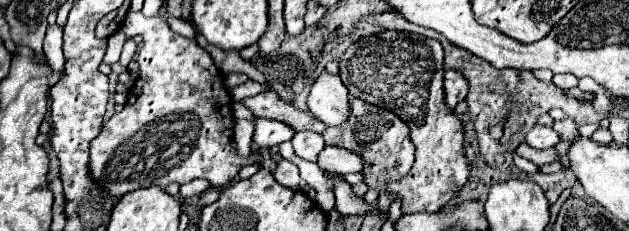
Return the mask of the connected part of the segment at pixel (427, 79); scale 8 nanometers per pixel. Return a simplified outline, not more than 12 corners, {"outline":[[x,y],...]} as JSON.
{"outline":[[380,31],[340,57],[350,95],[410,127],[416,161],[388,185],[440,211],[470,177],[444,101],[442,45]]}

